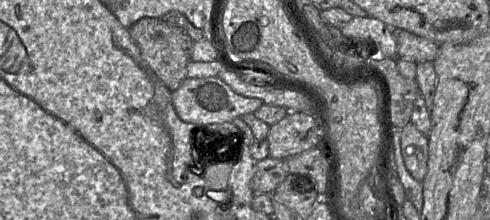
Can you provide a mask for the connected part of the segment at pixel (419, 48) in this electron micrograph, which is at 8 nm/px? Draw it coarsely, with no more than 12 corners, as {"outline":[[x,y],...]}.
{"outline":[[400,28],[396,59],[417,64],[436,59],[437,43]]}

